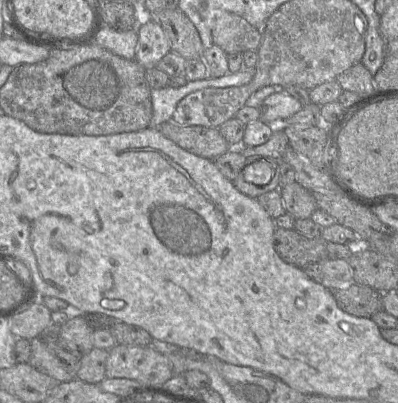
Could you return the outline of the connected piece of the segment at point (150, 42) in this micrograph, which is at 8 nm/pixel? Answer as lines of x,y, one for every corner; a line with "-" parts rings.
148,20
142,23
136,32
138,42
135,60
145,69
156,67
157,63
171,51
163,29
155,21

